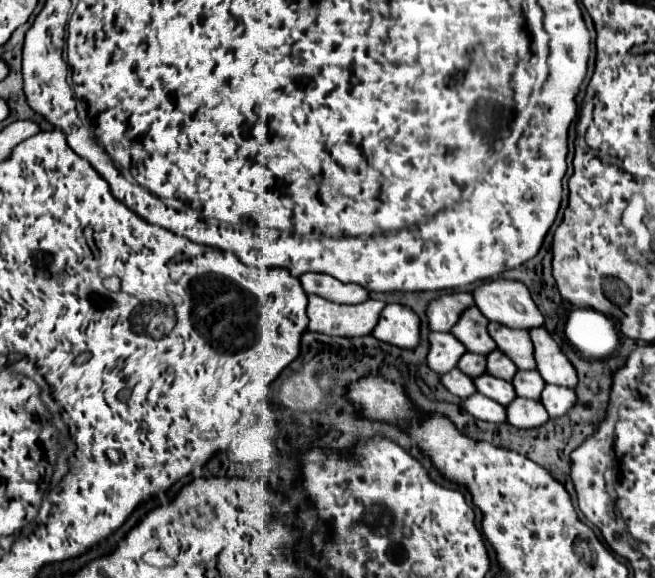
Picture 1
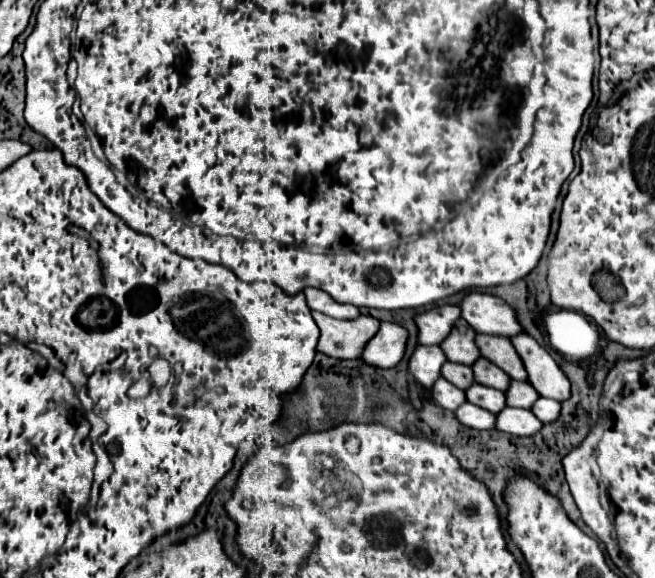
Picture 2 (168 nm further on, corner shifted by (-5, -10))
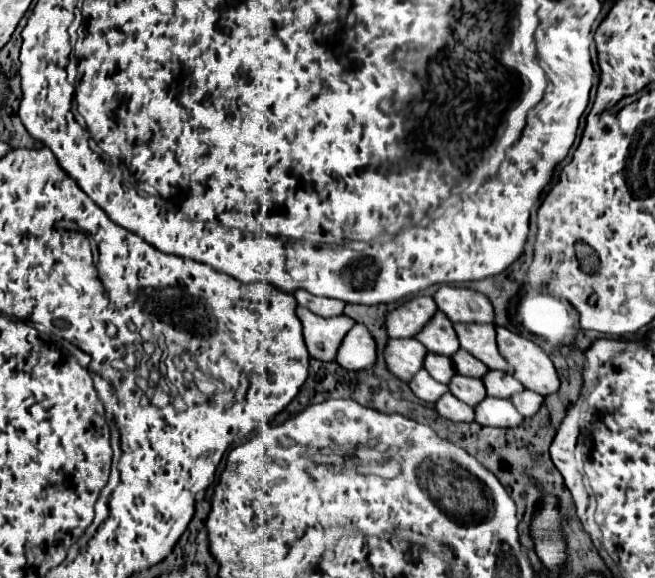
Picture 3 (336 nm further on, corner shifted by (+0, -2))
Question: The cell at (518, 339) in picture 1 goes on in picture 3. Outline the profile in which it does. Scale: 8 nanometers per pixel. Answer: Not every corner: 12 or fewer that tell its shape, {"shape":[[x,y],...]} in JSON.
{"shape":[[454,324],[460,348],[508,372],[494,324]]}

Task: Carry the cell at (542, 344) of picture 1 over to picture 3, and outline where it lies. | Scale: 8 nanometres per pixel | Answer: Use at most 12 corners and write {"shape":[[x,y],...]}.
{"shape":[[496,328],[500,354],[526,390],[558,390],[554,364],[538,344]]}

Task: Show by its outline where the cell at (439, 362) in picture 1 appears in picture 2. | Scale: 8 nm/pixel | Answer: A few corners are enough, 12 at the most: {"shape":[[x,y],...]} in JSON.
{"shape":[[417,346],[409,372],[431,388],[447,356],[439,346]]}

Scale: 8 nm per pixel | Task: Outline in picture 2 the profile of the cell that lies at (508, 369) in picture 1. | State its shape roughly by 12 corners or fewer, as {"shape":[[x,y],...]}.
{"shape":[[487,358],[473,364],[475,382],[507,392],[509,374]]}

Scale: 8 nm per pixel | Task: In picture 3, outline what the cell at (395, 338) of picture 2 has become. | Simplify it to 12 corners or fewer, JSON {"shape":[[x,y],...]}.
{"shape":[[362,324],[352,326],[336,362],[358,372],[374,364],[376,342]]}

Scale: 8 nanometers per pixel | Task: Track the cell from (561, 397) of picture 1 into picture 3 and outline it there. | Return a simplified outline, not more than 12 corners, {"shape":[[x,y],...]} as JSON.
{"shape":[[530,390],[512,394],[510,402],[524,418],[538,412],[542,396]]}

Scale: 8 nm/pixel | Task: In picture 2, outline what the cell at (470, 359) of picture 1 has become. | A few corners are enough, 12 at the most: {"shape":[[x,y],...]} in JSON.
{"shape":[[445,362],[443,378],[467,390],[475,378],[473,368]]}

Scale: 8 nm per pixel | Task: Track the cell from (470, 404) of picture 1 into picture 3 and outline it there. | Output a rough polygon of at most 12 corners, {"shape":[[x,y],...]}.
{"shape":[[450,392],[434,408],[452,422],[472,422],[474,410]]}

